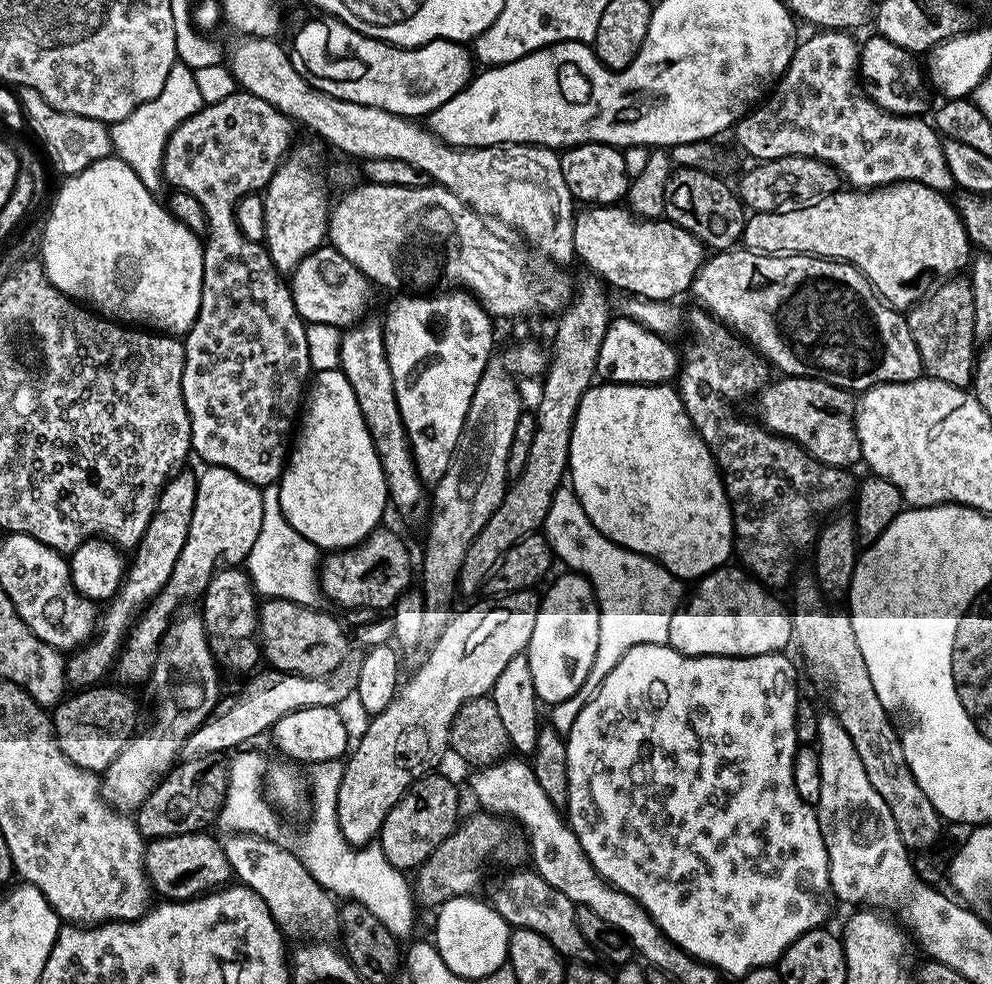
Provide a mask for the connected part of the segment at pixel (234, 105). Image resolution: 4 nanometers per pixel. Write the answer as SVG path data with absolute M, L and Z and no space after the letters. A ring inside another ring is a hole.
M238 90L234 94L230 94L230 98L222 98L222 102L203 105L192 117L182 121L170 134L164 154L163 179L168 184L172 183L171 187L173 189L186 194L194 194L194 198L198 198L198 202L202 202L202 210L208 219L206 239L203 241L204 269L202 270L200 309L196 315L196 321L193 322L191 328L183 337L184 373L182 374L182 398L190 418L190 430L192 431L191 451L195 455L197 452L205 460L203 462L205 465L222 466L228 470L234 470L234 474L238 474L240 478L246 478L246 482L257 486L275 485L284 474L284 465L290 455L290 441L294 436L294 425L297 423L298 413L301 411L302 401L306 396L306 385L309 383L312 367L310 366L310 354L306 350L306 321L301 318L294 306L289 281L274 266L274 262L263 243L259 240L248 240L246 234L242 234L242 230L238 230L236 203L246 195L263 193L264 189L268 187L270 178L279 170L288 153L294 147L292 128L294 129L293 121L282 115L274 106L270 106L270 102L262 102L262 98L258 98L249 92Z

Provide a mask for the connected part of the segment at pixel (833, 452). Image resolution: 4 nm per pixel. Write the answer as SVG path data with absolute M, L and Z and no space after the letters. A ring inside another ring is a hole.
M781 375L776 379L765 384L755 397L755 419L768 431L775 432L777 436L785 436L795 444L801 444L815 460L826 466L848 470L853 467L851 464L859 465L862 457L856 433L856 400L853 393L849 389L839 388L825 380L817 380L815 376Z

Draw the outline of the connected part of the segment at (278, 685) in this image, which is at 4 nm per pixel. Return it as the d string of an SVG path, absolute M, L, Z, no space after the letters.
M348 662L343 666L334 669L327 676L303 676L297 672L281 672L278 668L265 667L265 672L256 670L247 677L248 680L241 686L240 692L233 696L221 695L216 701L216 711L210 713L186 738L182 746L180 756L185 760L202 758L206 754L224 752L239 749L247 740L255 736L267 733L286 714L294 710L306 710L310 706L322 706L323 708L335 708L343 705L343 700L353 695L356 691L356 670L355 663Z

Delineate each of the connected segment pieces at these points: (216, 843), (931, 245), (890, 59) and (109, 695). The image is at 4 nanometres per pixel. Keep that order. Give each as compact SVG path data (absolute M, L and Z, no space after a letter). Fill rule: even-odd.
M201 830L147 841L144 869L157 897L168 902L193 900L195 896L204 896L208 892L215 892L217 888L225 887L233 879L234 873L224 853L223 843L206 833L207 831Z
M900 180L886 188L871 190L837 190L831 196L814 202L802 210L789 212L752 212L745 219L743 247L750 252L763 252L770 256L807 254L830 260L843 260L853 264L870 281L881 300L897 310L907 310L924 299L937 284L955 277L960 267L970 260L968 231L960 220L957 205L948 201L942 192L918 182Z
M872 34L868 41L863 41L860 49L858 75L864 85L864 91L880 108L893 116L920 116L928 108L930 84L926 79L925 69L913 53L902 46L890 42L886 37Z
M89 686L77 691L76 696L69 695L61 699L55 705L51 713L52 725L56 731L56 741L74 762L74 766L85 768L97 774L108 771L114 758L122 754L122 750L127 746L137 731L136 725L136 700L123 687L104 688L105 686ZM56 711L56 712L55 712Z

